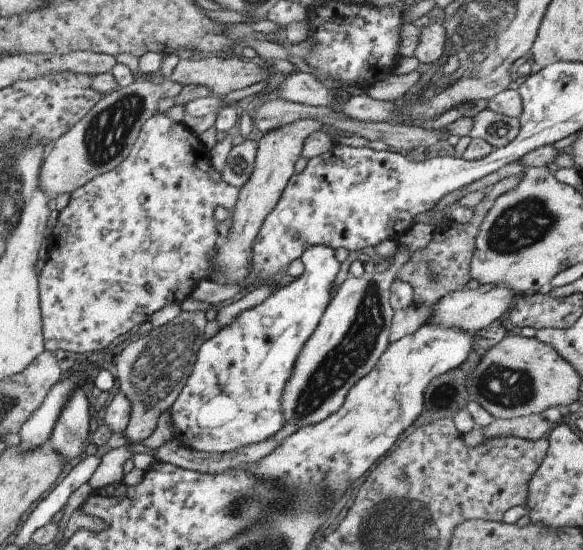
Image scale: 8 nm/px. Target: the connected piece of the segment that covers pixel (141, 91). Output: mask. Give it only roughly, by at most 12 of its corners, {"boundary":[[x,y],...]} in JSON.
{"boundary":[[184,84],[107,92],[51,143],[40,188],[53,200],[115,170],[157,102]]}

